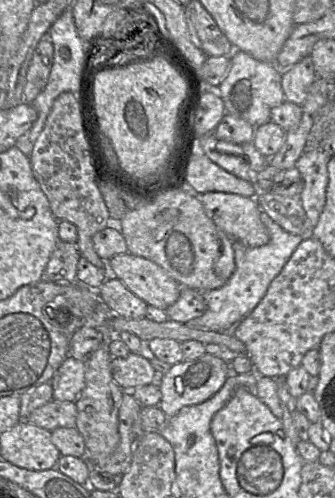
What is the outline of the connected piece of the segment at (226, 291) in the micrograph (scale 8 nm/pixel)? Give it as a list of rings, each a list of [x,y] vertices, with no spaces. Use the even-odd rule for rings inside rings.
[[[261,212],[261,221],[269,234],[269,242],[259,247],[247,247],[241,242],[233,241],[235,270],[227,282],[212,290],[202,291],[207,309],[200,317],[186,322],[188,327],[216,332],[230,332],[246,317],[265,295],[271,281],[281,272],[296,247],[304,237],[285,231],[266,213]]]

